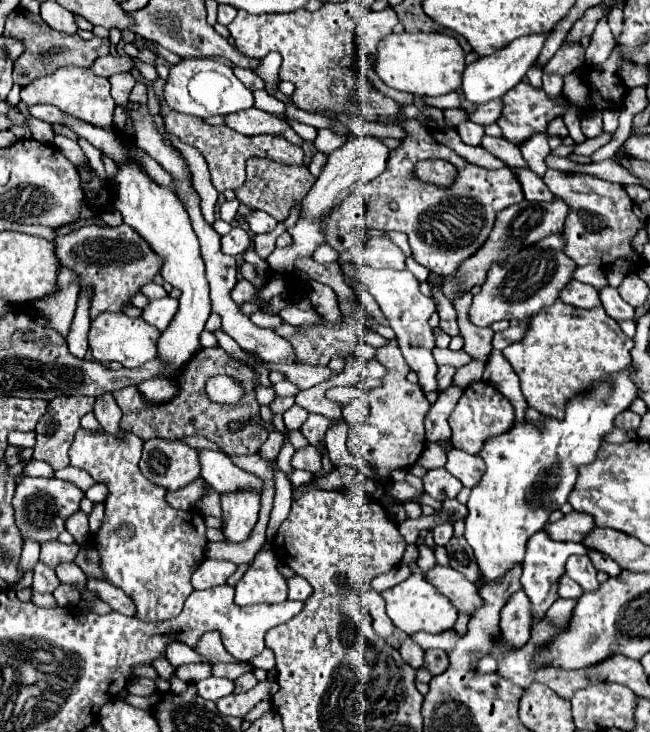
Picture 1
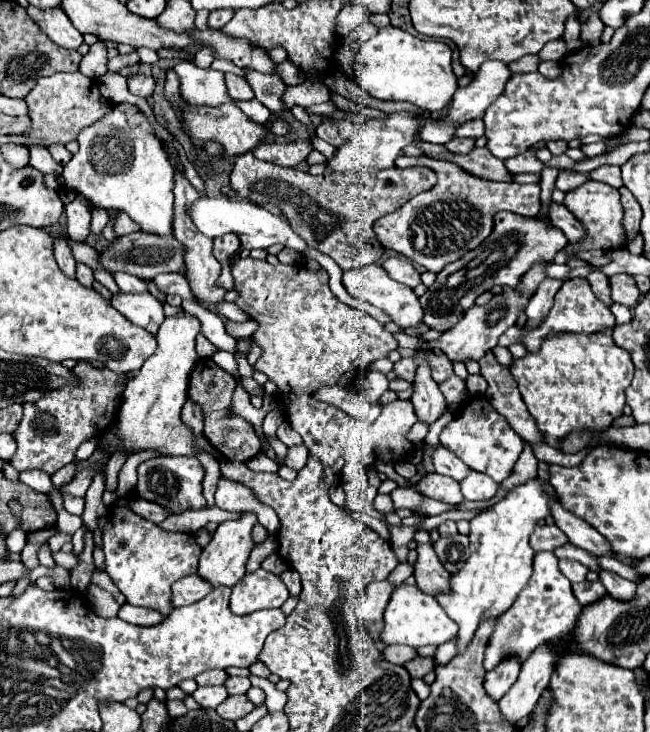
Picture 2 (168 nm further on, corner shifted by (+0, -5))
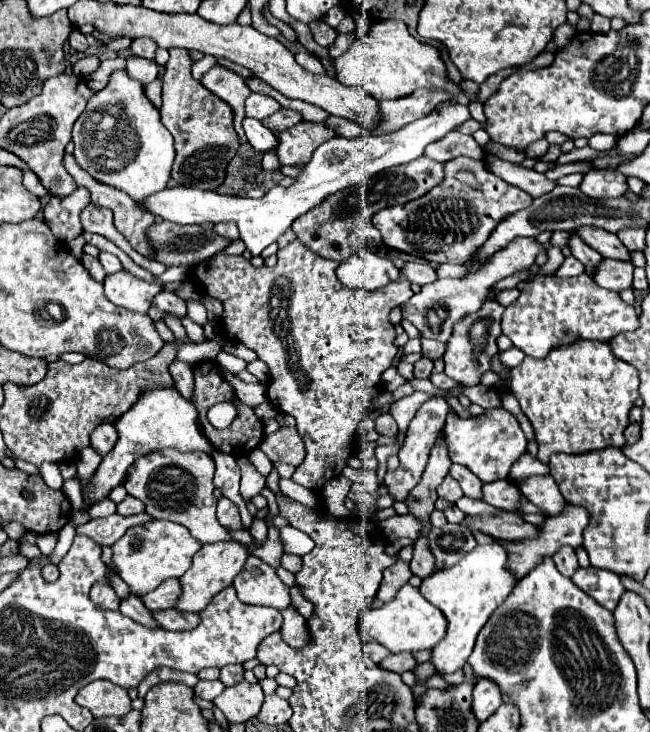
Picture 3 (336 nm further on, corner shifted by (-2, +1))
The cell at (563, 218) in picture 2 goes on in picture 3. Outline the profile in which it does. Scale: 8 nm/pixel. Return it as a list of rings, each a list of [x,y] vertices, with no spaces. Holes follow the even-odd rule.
[[[580,227],[576,231],[580,231],[580,237],[592,249],[596,249],[602,257],[610,257],[610,259],[618,259],[618,261],[632,261],[630,251],[622,245],[622,241],[614,233],[608,233],[598,227],[596,229],[594,227]]]

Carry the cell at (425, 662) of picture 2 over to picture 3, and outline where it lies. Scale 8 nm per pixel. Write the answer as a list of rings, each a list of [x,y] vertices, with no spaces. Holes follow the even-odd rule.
[[[398,653],[398,655],[388,655],[382,663],[382,669],[386,671],[394,671],[394,673],[404,673],[404,671],[412,671],[416,667],[416,661],[412,655],[408,653]]]

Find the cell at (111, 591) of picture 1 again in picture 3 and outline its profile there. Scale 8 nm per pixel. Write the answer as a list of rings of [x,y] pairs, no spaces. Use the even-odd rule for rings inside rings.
[[[168,609],[168,611],[158,611],[152,613],[154,619],[160,623],[162,629],[170,629],[170,631],[190,631],[192,627],[198,627],[200,617],[194,613],[180,613],[176,609]]]

